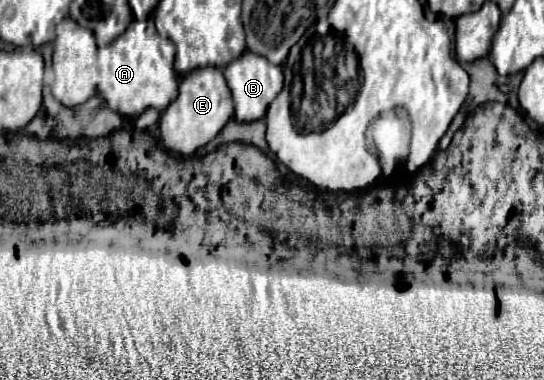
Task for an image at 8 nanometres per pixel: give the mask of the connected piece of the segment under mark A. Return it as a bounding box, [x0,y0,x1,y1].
[98,21,178,117]

